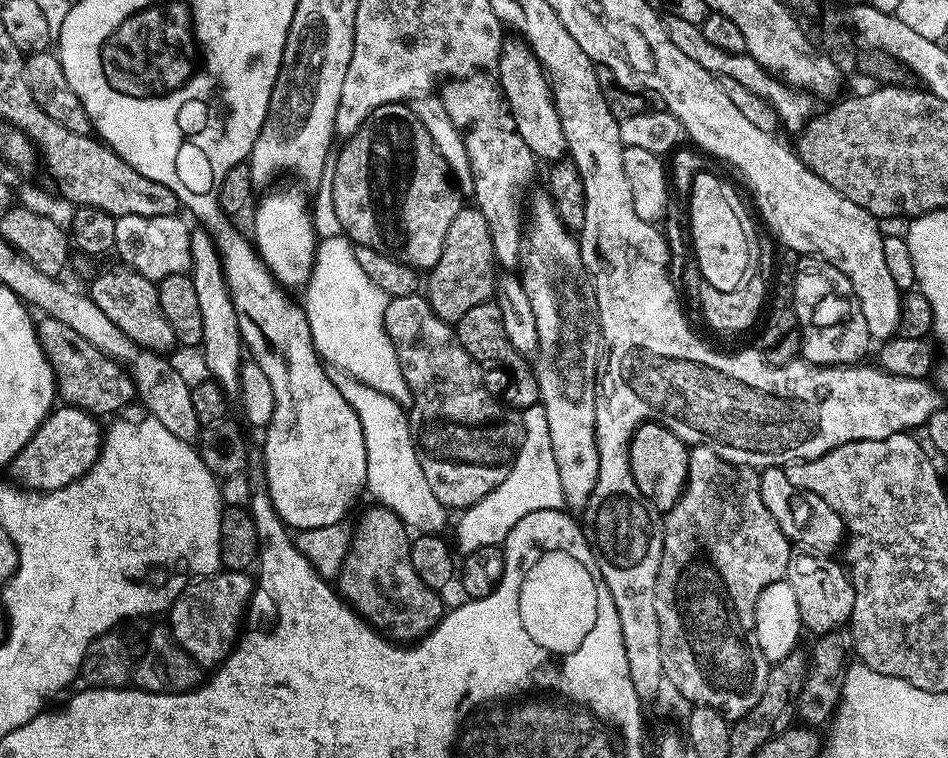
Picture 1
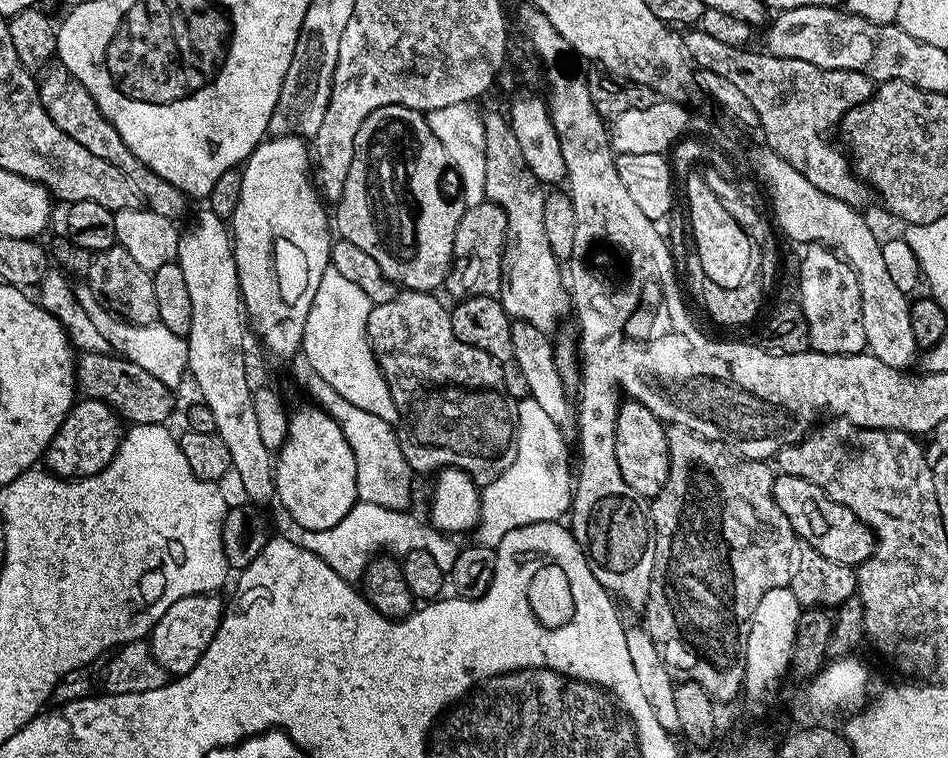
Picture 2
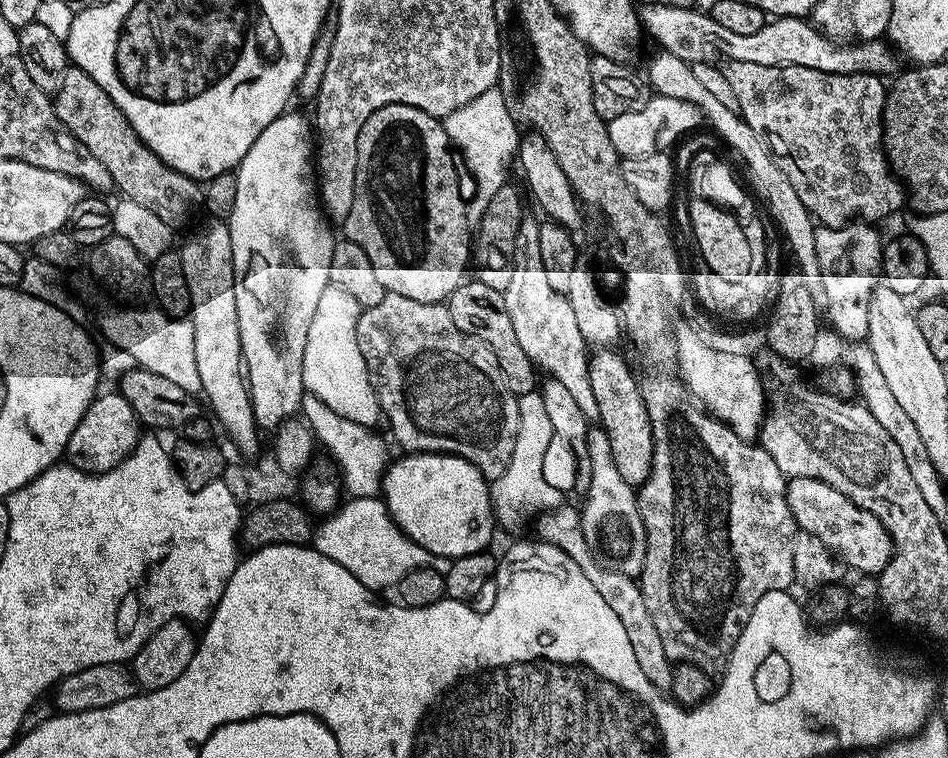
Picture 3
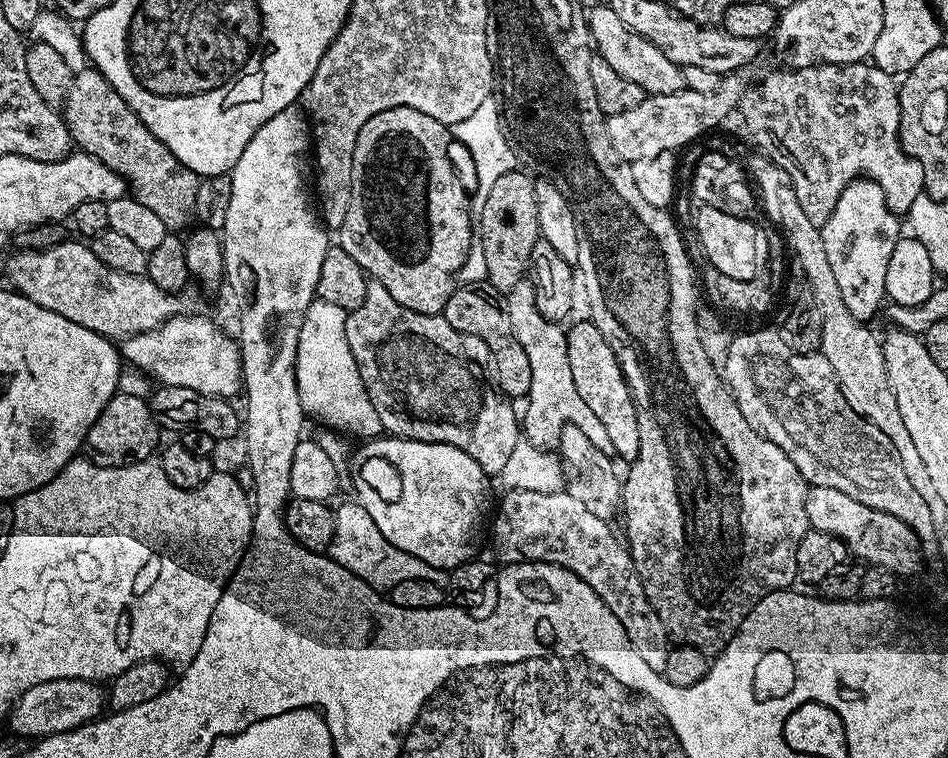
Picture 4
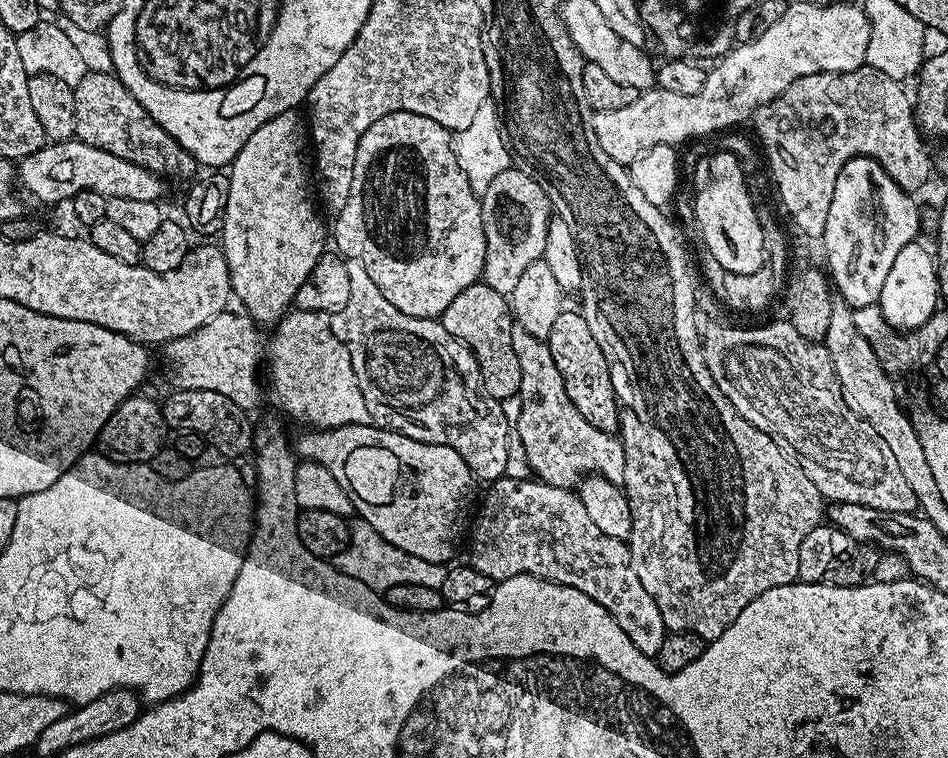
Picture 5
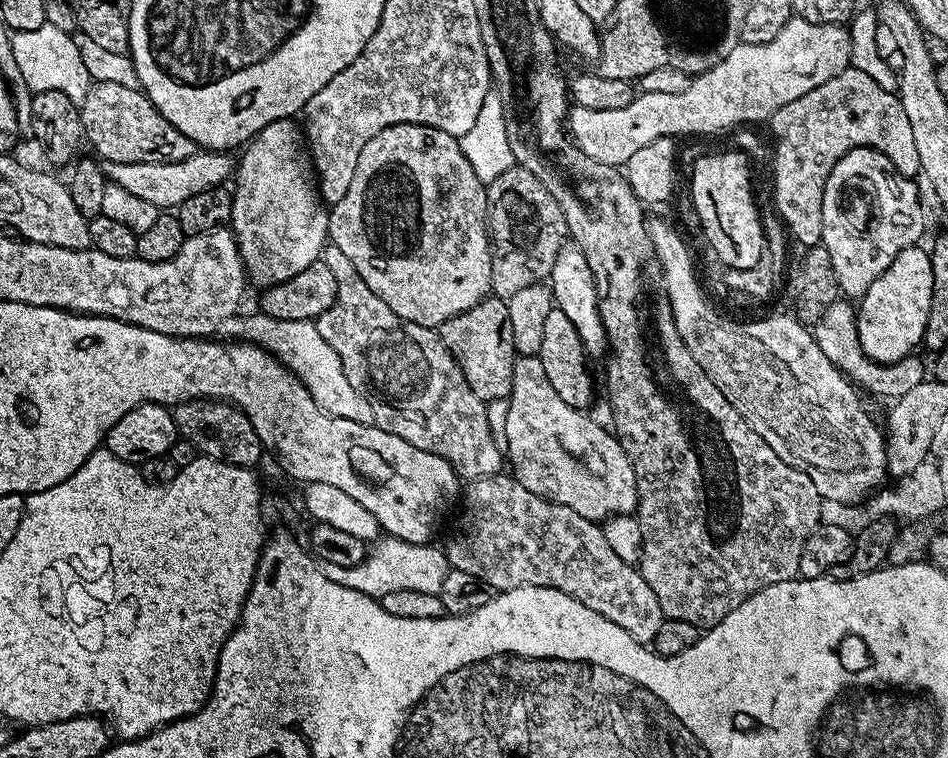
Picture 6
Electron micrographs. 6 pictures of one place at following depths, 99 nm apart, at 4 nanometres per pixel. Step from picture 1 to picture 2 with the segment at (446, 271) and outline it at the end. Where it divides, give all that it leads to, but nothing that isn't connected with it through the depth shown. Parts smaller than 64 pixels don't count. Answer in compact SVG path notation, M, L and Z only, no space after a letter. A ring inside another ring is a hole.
M484 199L478 206L465 207L460 214L458 230L454 234L454 250L452 251L452 268L448 271L446 289L455 298L469 296L500 295L500 279L502 266L500 257L504 255L506 240L506 214L502 206Z

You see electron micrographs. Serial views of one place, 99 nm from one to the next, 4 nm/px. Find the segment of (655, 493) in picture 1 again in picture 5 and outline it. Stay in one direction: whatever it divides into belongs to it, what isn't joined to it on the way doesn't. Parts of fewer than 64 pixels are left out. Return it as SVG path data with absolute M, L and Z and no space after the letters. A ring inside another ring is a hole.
M565 310L558 314L554 326L550 326L550 334L546 341L550 354L554 358L554 366L558 366L558 374L562 374L562 382L566 386L566 394L570 402L594 426L603 432L615 433L620 426L620 406L616 402L612 375L606 362L606 354L602 354L602 346L590 334L590 326L586 326L583 311Z

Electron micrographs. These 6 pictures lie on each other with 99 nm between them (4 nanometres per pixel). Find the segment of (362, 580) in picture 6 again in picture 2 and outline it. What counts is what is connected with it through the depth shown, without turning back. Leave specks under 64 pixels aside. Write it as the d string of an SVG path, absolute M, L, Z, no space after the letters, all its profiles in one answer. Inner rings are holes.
M357 502L342 518L342 522L330 526L330 530L310 530L306 533L306 546L310 554L318 554L338 578L356 582L363 577L368 565L372 563L377 553L387 554L393 558L402 558L410 554L410 550L426 550L438 562L445 574L451 573L454 562L461 550L459 543L455 544L451 535L439 529L424 524L416 516L407 516L407 511L399 508L387 508L377 504Z

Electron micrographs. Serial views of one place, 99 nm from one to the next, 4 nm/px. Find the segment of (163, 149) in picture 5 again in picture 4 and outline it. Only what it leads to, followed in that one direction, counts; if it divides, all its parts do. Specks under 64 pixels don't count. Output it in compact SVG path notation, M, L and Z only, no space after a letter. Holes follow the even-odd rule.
M85 66L73 75L70 94L66 94L62 105L62 115L73 145L88 156L98 158L98 162L110 166L114 174L121 176L128 183L131 196L158 214L169 233L180 234L183 228L193 227L201 177L194 170L184 168L166 145L154 138L142 118L126 106L122 94L106 82L97 68Z

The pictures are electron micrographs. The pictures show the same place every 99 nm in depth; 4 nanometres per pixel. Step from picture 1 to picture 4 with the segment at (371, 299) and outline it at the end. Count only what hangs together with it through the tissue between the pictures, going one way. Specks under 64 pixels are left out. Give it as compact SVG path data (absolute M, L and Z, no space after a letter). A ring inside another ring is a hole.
M319 298L313 300L306 310L304 321L298 334L298 354L296 355L296 381L298 398L305 413L312 416L325 428L341 434L376 438L384 432L382 418L374 410L374 402L366 394L366 386L358 374L354 354L350 354L350 342L346 342L346 318L348 313L334 302Z

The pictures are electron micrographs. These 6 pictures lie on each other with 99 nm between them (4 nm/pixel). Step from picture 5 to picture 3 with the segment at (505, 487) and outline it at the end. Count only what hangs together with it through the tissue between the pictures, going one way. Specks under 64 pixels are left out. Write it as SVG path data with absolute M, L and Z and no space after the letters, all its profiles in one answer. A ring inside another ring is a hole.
M561 506L544 510L539 513L538 519L540 521L536 524L537 533L535 535L544 544L556 544L563 552L570 554L570 558L574 558L574 562L578 562L578 566L584 571L586 578L590 578L594 590L598 590L598 594L602 594L606 606L610 606L610 610L614 610L614 614L618 614L618 619L622 621L622 626L626 630L626 638L630 638L630 646L634 646L634 658L638 658L638 666L642 666L642 674L646 674L646 678L650 678L650 682L655 688L671 689L674 664L669 660L666 650L662 650L662 638L658 638L658 630L654 630L654 622L650 618L650 610L646 610L646 598L642 598L639 583L633 577L608 567L607 563L598 559L592 545L586 542L579 507Z

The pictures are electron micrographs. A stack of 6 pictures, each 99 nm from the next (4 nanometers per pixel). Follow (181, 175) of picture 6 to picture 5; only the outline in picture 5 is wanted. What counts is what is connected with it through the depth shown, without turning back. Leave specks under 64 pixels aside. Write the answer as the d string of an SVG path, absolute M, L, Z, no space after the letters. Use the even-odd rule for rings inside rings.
M78 139L57 140L45 143L32 156L18 164L18 184L44 204L60 204L71 201L79 192L97 192L114 198L131 198L137 202L157 202L164 192L165 181L156 173L126 162L106 150L98 150Z

